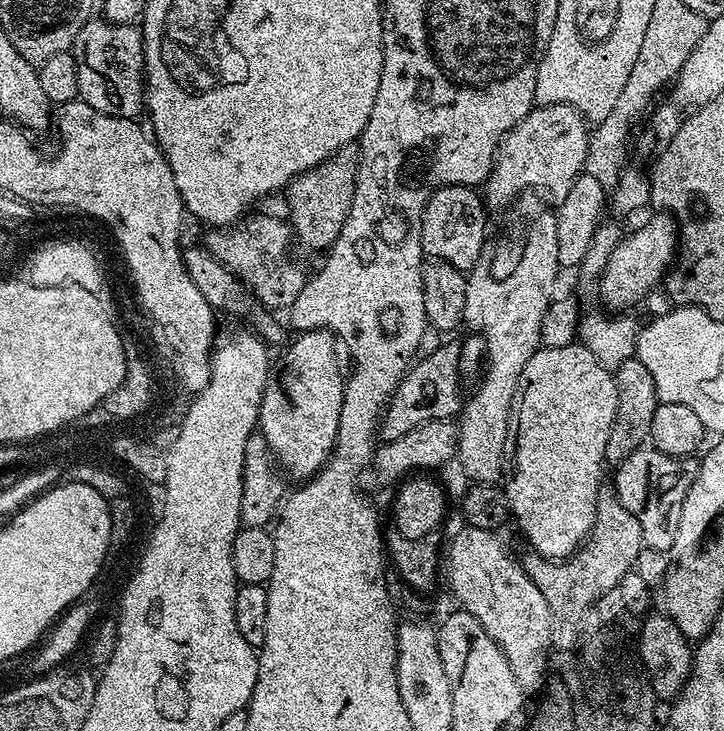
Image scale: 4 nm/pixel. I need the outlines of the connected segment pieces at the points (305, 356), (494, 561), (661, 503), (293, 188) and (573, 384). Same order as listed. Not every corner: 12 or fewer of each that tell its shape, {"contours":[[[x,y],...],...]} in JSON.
{"contours":[[[337,337],[283,349],[258,430],[296,482],[336,446],[346,376]],[[495,531],[446,548],[457,605],[525,693],[545,687],[550,608]],[[651,446],[615,465],[645,548],[674,546],[699,463]],[[339,148],[286,189],[297,245],[331,249],[352,209],[360,149]],[[573,342],[522,370],[511,519],[531,551],[583,544],[615,375]]]}

